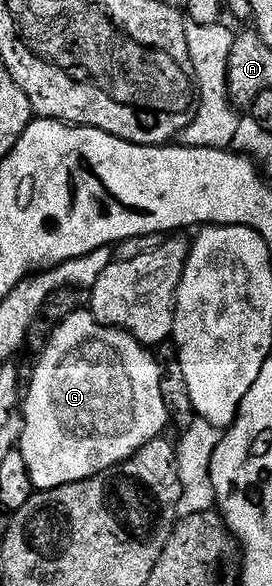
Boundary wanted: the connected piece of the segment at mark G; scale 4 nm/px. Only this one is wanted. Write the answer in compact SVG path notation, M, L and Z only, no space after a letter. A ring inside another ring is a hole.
M76 312L68 316L65 321L58 323L54 327L51 339L47 342L47 347L43 350L43 355L39 358L39 363L35 366L35 375L31 378L31 387L26 387L25 401L21 406L21 417L23 420L23 434L19 438L17 449L23 454L25 466L31 477L32 484L36 491L52 490L61 488L65 484L73 484L81 479L91 478L95 474L109 472L114 466L119 466L122 462L130 460L139 451L140 444L151 442L164 433L167 426L169 413L165 406L163 396L161 396L161 376L160 364L155 363L155 358L148 347L136 342L132 334L125 330L117 330L114 326L102 326L90 312ZM107 434L123 434L127 442L107 442Z

